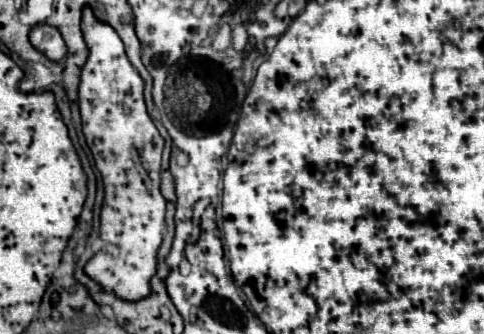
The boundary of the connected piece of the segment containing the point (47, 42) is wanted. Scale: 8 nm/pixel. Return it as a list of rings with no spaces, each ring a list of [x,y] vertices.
[[[37,24],[29,32],[29,40],[37,52],[45,54],[49,60],[61,60],[65,56],[65,40],[57,32],[57,28],[49,24]]]

